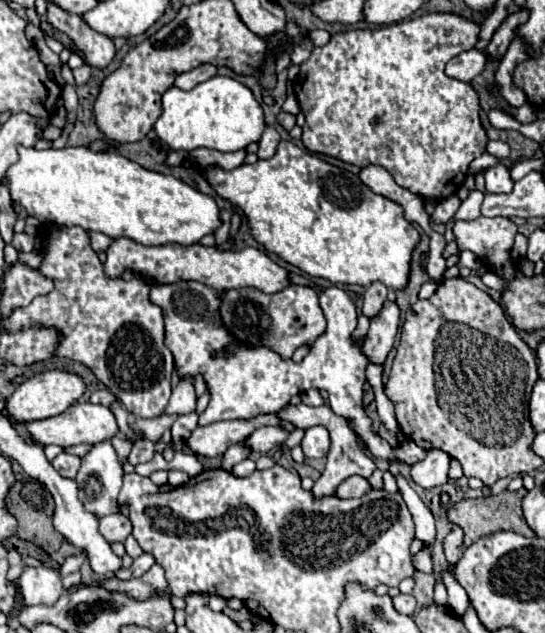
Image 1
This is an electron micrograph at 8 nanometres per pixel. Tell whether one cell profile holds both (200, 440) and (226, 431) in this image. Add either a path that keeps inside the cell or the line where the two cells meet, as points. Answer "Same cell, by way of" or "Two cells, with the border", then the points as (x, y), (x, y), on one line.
Same cell, by way of (213, 435)

